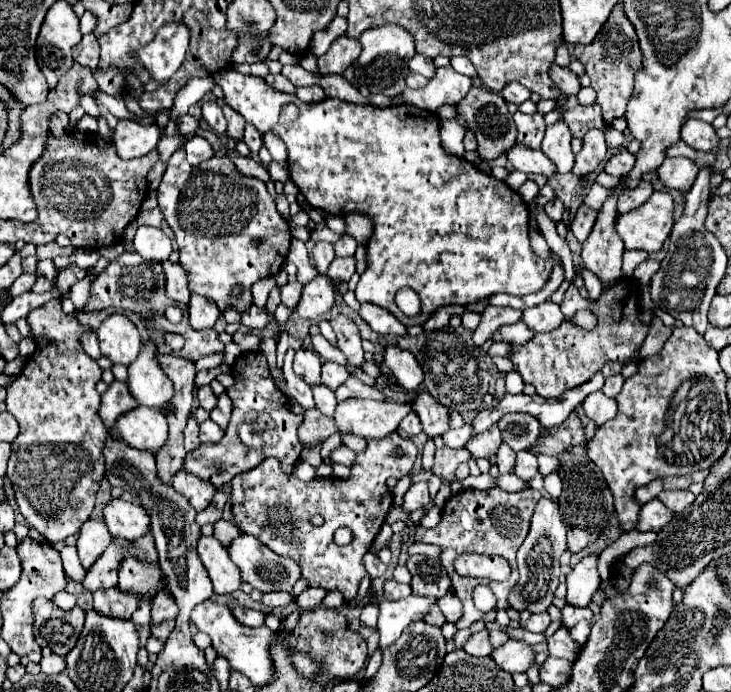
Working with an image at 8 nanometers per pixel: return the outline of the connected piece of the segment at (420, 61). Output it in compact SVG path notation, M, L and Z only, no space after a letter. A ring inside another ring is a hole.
M416 54L416 56L408 62L408 66L410 66L412 72L418 72L418 74L422 74L422 76L426 76L426 78L432 78L434 72L436 72L436 66L434 66L432 58L420 56L420 54Z

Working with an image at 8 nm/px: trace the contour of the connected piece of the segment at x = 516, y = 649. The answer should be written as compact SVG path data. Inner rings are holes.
M512 638L506 640L502 646L494 648L490 656L500 668L504 668L510 674L526 672L534 660L534 652L530 650L530 646L522 640L512 640Z

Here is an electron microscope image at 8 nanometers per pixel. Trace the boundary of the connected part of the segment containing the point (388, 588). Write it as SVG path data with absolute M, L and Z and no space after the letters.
M386 580L382 590L384 590L384 598L386 600L400 600L400 598L406 598L406 596L412 594L408 584L400 584L396 580Z

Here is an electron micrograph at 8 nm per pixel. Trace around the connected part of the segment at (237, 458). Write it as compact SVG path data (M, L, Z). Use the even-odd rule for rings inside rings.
M262 352L240 354L230 372L234 374L234 386L228 388L226 394L230 396L234 410L224 438L216 444L202 444L196 452L190 452L184 462L184 470L198 474L200 480L208 480L216 488L230 484L234 476L256 468L264 458L276 458L282 466L292 466L302 452L296 432L304 416L294 414L290 398L276 388L266 356Z

